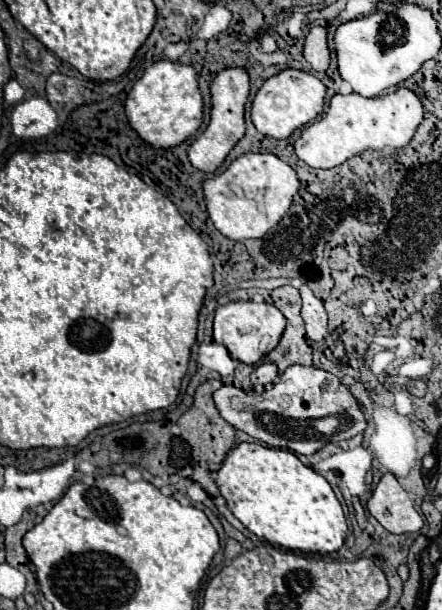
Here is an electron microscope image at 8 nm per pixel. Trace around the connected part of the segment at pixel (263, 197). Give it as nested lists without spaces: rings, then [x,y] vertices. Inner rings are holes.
[[[245,153],[227,171],[207,179],[203,191],[215,229],[233,241],[245,241],[265,237],[287,215],[293,195],[299,191],[299,179],[285,161],[271,153]]]

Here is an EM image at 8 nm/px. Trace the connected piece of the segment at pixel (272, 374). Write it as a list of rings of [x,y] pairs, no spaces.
[[[263,363],[263,365],[255,367],[255,371],[251,373],[253,385],[269,385],[275,381],[277,381],[277,367],[273,363]]]

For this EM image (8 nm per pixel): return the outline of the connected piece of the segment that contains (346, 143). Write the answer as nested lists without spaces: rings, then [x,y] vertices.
[[[399,87],[373,99],[365,99],[355,93],[335,95],[329,103],[327,115],[303,129],[301,137],[295,141],[295,153],[305,165],[313,169],[333,169],[369,149],[405,147],[413,139],[421,121],[421,101],[413,91],[405,87]]]

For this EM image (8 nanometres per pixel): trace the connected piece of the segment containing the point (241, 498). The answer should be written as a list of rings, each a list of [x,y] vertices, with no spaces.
[[[241,443],[229,451],[215,481],[231,513],[271,545],[301,553],[333,553],[345,543],[347,521],[331,485],[287,449]]]

